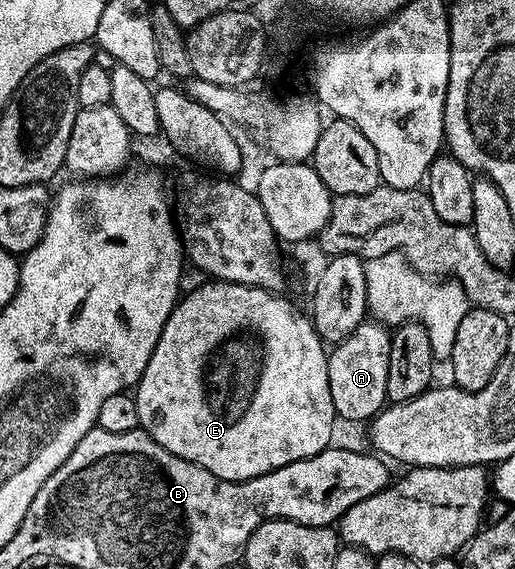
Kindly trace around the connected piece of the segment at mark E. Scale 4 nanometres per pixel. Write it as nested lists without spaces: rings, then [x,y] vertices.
[[[213,280],[178,299],[173,313],[163,326],[163,334],[159,334],[159,342],[135,385],[139,425],[152,440],[171,450],[171,454],[203,466],[220,480],[250,480],[287,466],[291,462],[311,458],[330,447],[332,440],[329,439],[333,436],[333,420],[335,421],[337,411],[331,402],[331,386],[327,382],[327,348],[317,337],[312,319],[306,313],[304,316],[291,301],[284,300],[283,297],[284,295],[276,292],[268,292],[266,288],[252,288],[246,284],[228,284],[226,280]]]

